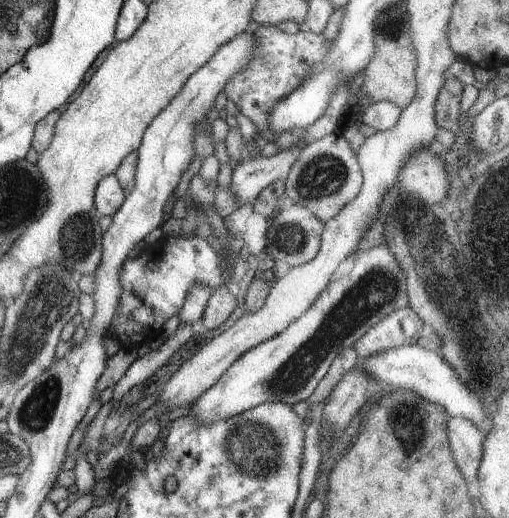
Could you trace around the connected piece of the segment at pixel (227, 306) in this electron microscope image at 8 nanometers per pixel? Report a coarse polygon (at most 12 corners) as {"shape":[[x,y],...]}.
{"shape":[[226,285],[213,289],[202,323],[210,332],[237,306]]}

